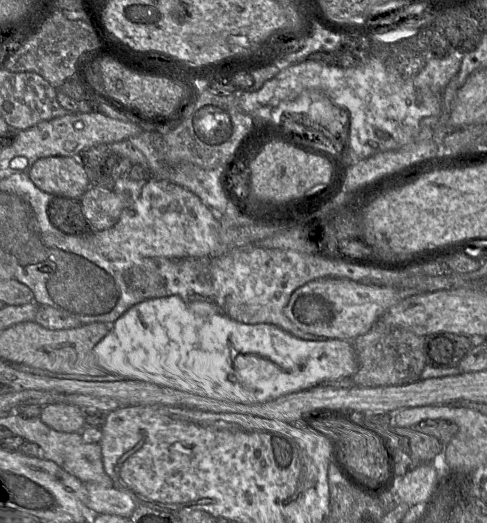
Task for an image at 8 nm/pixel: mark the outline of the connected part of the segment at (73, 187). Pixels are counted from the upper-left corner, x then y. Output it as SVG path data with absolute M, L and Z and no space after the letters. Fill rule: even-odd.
M75 157L40 158L28 175L38 189L55 197L79 200L89 188L87 170Z

